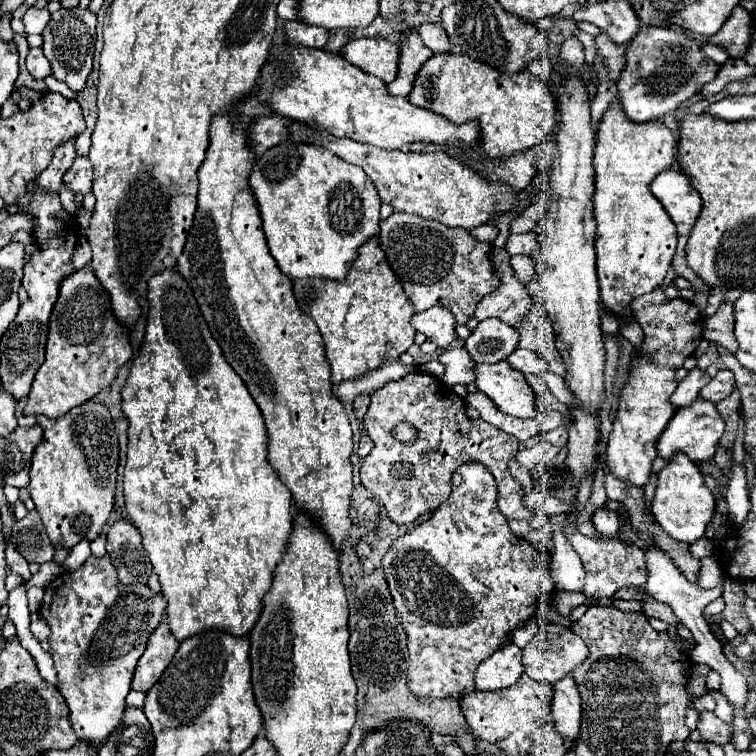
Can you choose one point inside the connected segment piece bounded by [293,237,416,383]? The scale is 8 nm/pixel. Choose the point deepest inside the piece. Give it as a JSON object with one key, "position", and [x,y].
{"position":[364,319]}

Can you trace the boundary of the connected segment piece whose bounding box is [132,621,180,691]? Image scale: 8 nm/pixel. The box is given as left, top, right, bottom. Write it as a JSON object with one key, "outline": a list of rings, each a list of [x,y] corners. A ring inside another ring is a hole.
{"outline":[[[162,621],[156,627],[156,631],[150,635],[148,647],[138,661],[134,681],[132,681],[132,689],[148,691],[160,679],[160,675],[164,673],[164,669],[172,661],[178,645],[180,643],[174,639],[168,623]]]}

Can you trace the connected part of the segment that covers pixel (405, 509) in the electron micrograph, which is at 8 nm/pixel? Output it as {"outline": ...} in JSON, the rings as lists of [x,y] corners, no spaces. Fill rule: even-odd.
{"outline":[[[410,373],[400,381],[388,383],[372,395],[364,425],[374,441],[374,449],[360,461],[360,481],[382,501],[392,521],[410,525],[420,515],[436,511],[452,491],[454,467],[472,461],[486,463],[494,475],[498,509],[506,519],[530,519],[532,515],[542,515],[542,511],[524,507],[524,491],[508,469],[508,461],[518,453],[520,441],[482,419],[472,421],[466,415],[464,401],[440,379],[434,379],[428,373]],[[398,423],[414,425],[418,429],[416,439],[400,443],[394,437],[394,427]]]}

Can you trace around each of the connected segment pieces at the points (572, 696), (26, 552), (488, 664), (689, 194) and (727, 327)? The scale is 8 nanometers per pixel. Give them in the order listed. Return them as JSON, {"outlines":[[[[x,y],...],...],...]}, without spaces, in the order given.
{"outlines":[[[[572,675],[560,679],[554,687],[552,713],[556,719],[556,729],[570,741],[576,741],[580,735],[580,693]]],[[[30,511],[22,521],[12,527],[12,545],[28,563],[46,563],[54,559],[54,545],[46,535],[38,511]]],[[[510,643],[504,649],[498,649],[490,659],[486,659],[474,677],[476,691],[498,691],[514,685],[524,673],[522,649]]],[[[668,169],[660,173],[650,185],[654,197],[660,199],[668,215],[678,225],[690,225],[698,219],[702,209],[702,197],[690,185],[688,177],[680,169]]],[[[724,301],[718,311],[706,319],[704,337],[712,343],[724,345],[732,353],[738,349],[738,341],[734,337],[734,305],[730,301]]]]}

